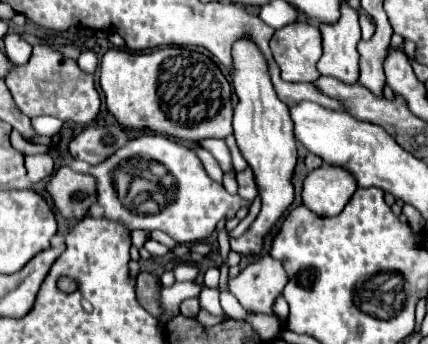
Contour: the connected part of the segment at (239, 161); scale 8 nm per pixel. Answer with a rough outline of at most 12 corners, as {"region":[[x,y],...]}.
{"region":[[234,136],[226,138],[232,154],[232,166],[242,172],[246,164],[244,156],[238,150]]}

